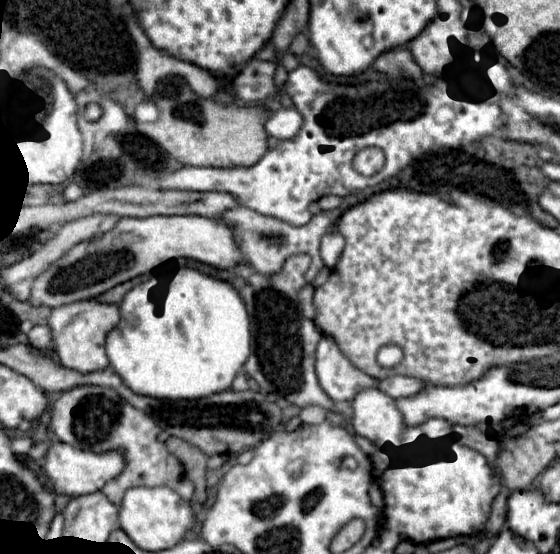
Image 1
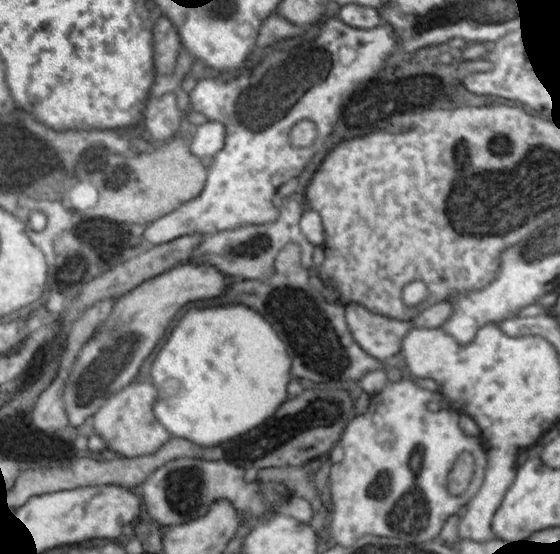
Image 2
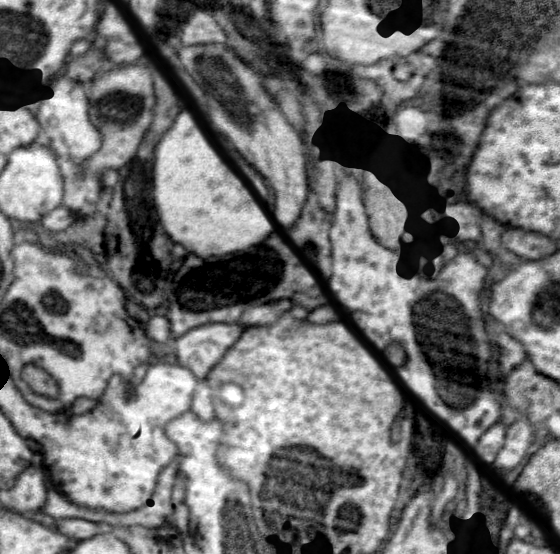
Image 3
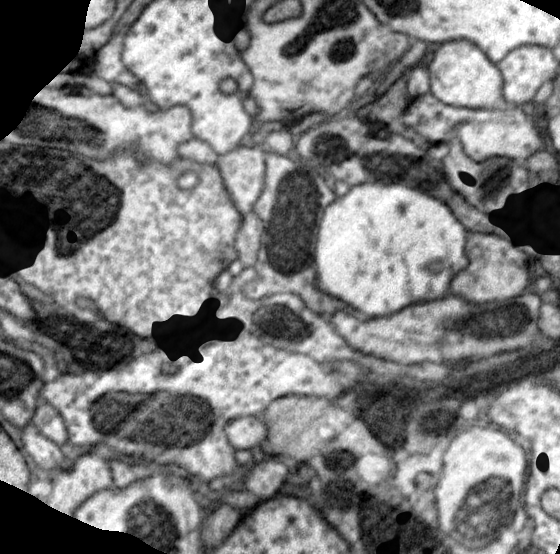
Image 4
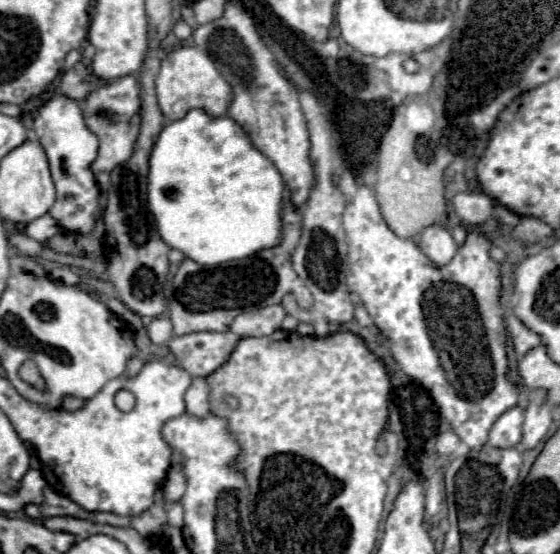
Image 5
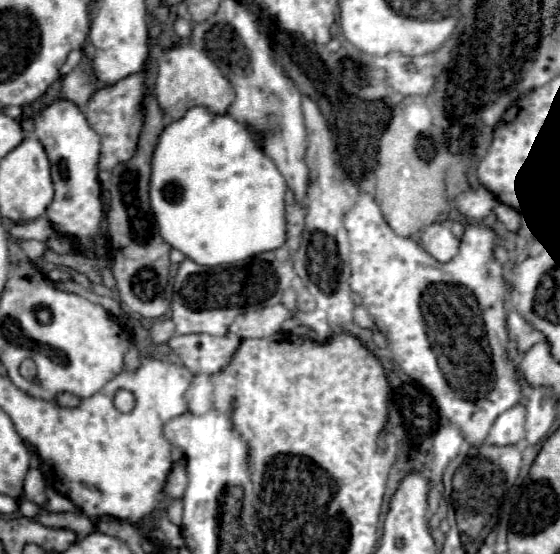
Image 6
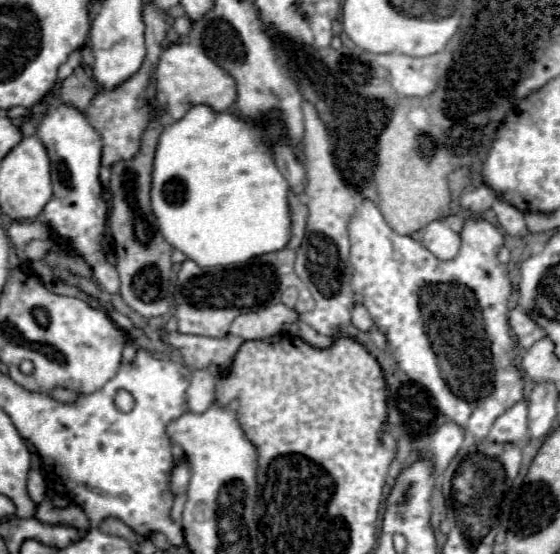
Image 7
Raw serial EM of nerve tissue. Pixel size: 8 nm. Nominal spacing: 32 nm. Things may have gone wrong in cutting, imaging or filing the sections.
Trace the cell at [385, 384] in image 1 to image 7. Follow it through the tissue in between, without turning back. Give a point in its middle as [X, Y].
[201, 394]

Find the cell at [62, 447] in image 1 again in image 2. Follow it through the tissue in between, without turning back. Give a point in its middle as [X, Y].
[195, 542]

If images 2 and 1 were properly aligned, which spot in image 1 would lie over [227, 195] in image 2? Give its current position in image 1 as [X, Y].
[273, 179]

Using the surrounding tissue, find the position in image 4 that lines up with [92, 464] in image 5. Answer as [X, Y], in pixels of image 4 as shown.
[182, 31]

